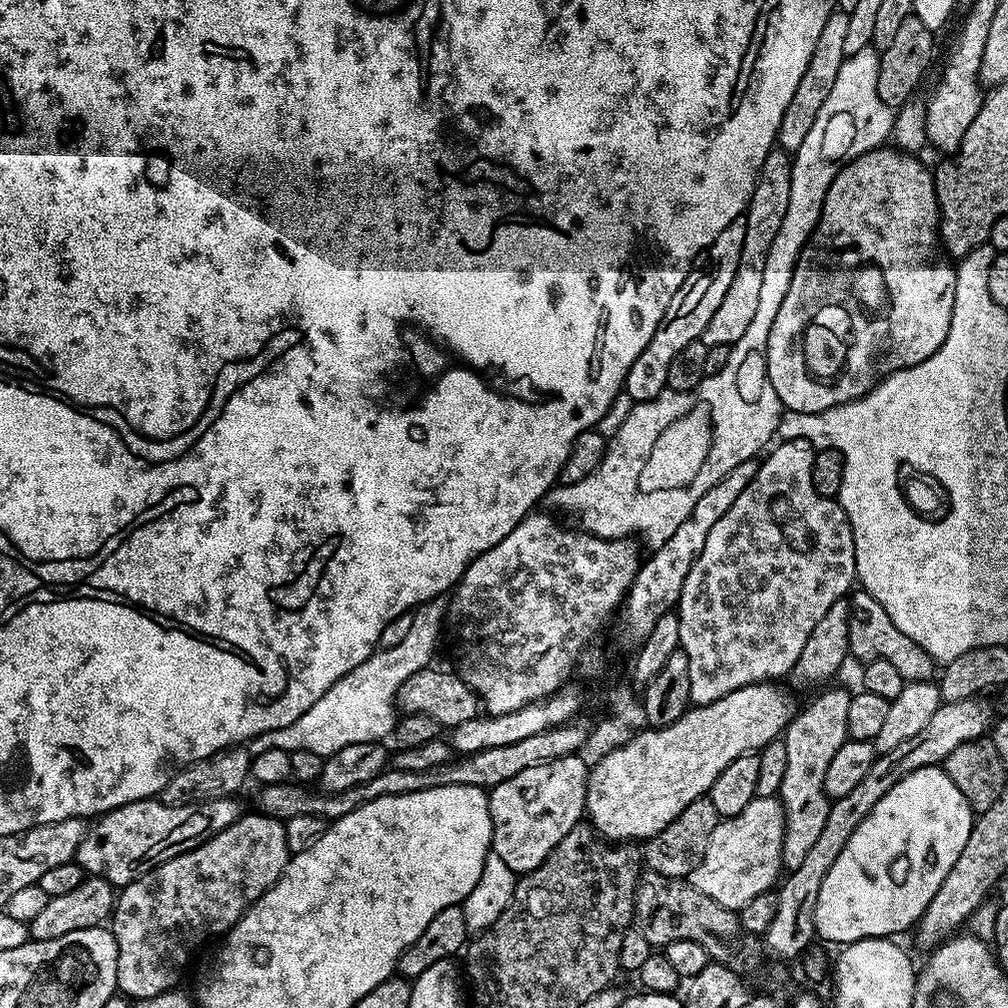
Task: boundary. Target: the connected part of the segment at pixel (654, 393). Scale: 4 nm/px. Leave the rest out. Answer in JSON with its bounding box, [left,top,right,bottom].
[624,215,746,403]

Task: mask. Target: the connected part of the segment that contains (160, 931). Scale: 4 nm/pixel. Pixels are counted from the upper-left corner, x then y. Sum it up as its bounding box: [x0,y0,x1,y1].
[110,814,290,1002]

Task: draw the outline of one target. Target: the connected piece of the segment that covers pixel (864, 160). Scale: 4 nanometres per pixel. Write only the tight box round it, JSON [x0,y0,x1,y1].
[766,146,956,414]

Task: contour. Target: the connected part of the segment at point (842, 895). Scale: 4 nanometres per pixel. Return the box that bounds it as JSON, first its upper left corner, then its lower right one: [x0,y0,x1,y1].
[814,767,973,946]

